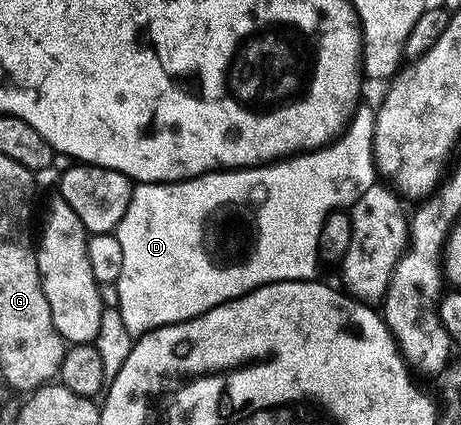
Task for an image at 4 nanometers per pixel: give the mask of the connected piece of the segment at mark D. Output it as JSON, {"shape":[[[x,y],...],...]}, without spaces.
{"shape":[[[359,105],[350,119],[345,130],[333,142],[318,147],[317,150],[299,152],[293,156],[287,156],[277,162],[267,162],[265,166],[248,166],[236,170],[215,170],[212,174],[201,174],[195,178],[189,178],[183,182],[143,182],[135,185],[132,192],[132,200],[128,204],[128,212],[124,212],[124,220],[120,220],[116,231],[118,238],[118,250],[122,253],[122,271],[118,274],[118,301],[117,310],[123,317],[124,325],[133,336],[147,334],[149,330],[155,330],[158,326],[171,326],[177,322],[187,322],[189,318],[195,318],[201,314],[207,314],[212,308],[216,308],[225,302],[231,302],[233,298],[244,296],[264,284],[273,282],[304,282],[319,277],[318,241],[322,231],[322,223],[336,209],[350,208],[354,202],[360,200],[364,194],[376,182],[376,167],[374,165],[374,116],[376,110],[372,105]]]}

